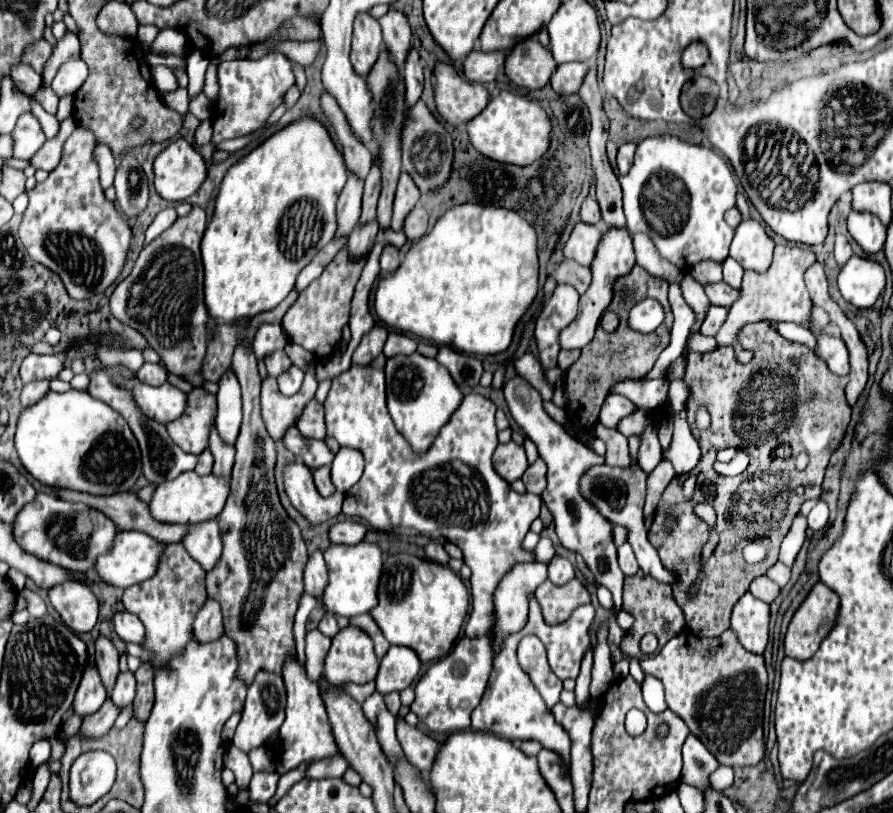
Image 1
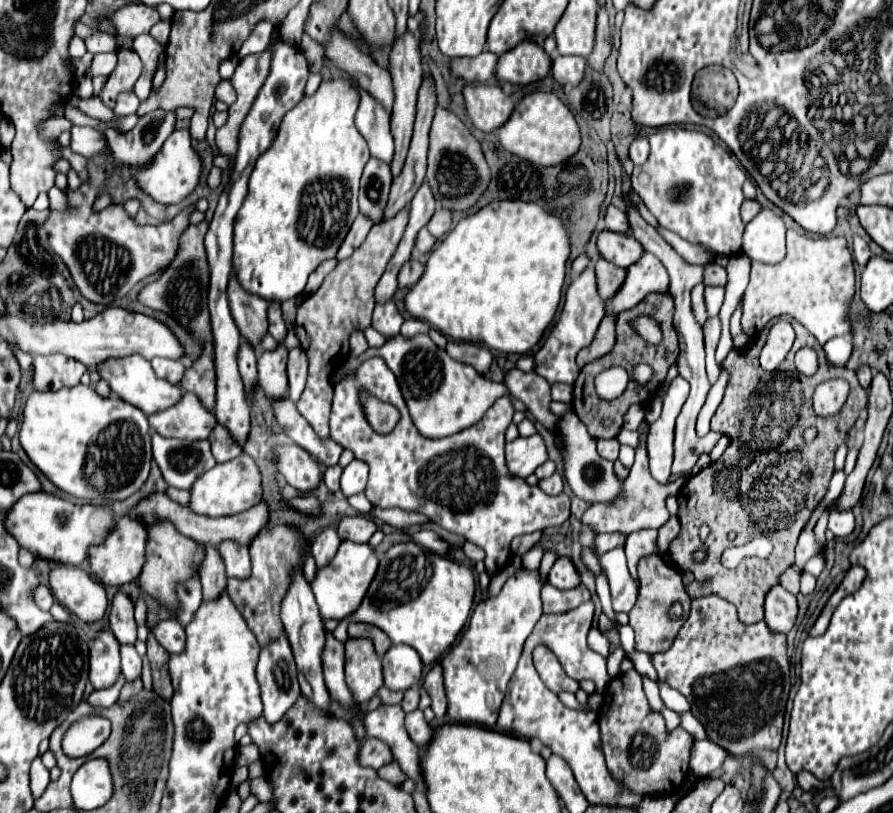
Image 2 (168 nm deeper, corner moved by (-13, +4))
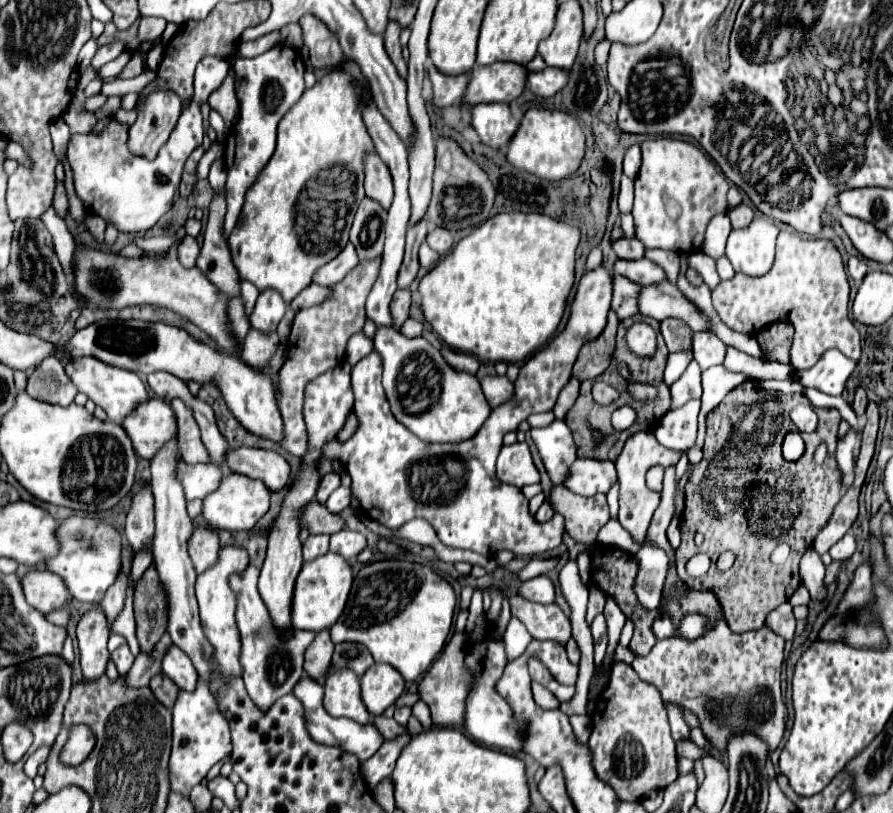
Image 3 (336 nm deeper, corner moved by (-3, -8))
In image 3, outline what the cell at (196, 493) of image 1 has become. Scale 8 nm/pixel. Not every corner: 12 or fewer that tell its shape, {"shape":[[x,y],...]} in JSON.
{"shape":[[225,472],[203,498],[213,530],[251,530],[267,512],[269,488]]}

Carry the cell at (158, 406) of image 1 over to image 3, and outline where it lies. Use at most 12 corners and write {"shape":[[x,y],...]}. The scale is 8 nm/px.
{"shape":[[85,356],[65,372],[117,424],[149,398],[137,374]]}

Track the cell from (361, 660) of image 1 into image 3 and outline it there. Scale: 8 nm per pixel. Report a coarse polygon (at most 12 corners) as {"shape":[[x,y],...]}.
{"shape":[[351,668],[325,680],[323,704],[331,716],[371,722],[361,680]]}

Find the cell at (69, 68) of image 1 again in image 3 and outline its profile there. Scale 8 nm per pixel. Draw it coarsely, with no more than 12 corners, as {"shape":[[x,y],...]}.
{"shape":[[131,52],[121,54],[97,72],[101,80],[111,80],[129,62]]}

